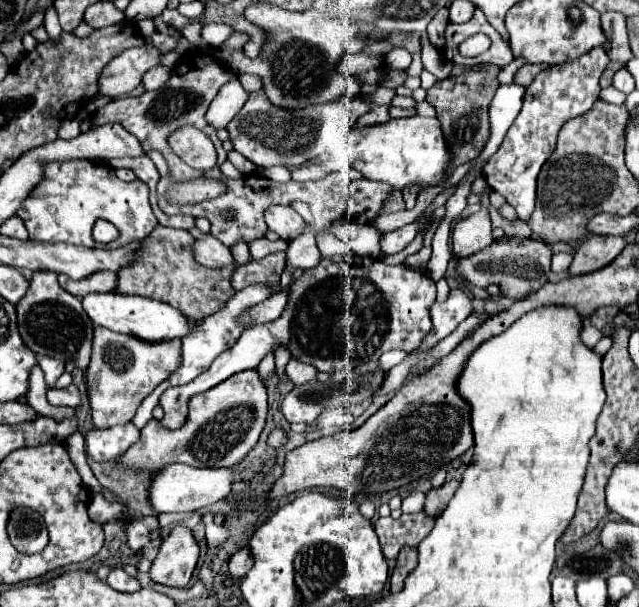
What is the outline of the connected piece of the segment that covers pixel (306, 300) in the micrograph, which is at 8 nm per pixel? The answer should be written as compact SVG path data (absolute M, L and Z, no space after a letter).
M368 256L352 258L352 266L346 264L344 258L322 258L314 270L306 270L292 282L286 310L278 320L248 328L204 374L186 386L168 388L160 396L160 406L164 408L160 424L170 430L180 428L186 422L188 400L192 396L214 388L236 372L256 368L266 352L276 350L280 344L288 346L296 360L320 372L334 372L364 364L364 360L378 360L384 352L394 348L412 352L432 330L428 316L428 304L432 304L432 300L436 300L436 282L426 272L386 266L382 260Z

